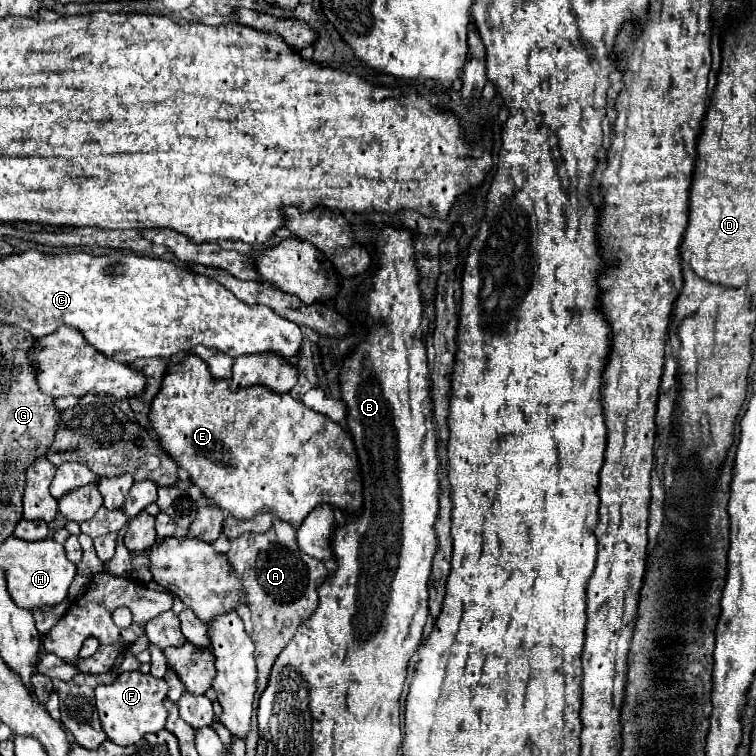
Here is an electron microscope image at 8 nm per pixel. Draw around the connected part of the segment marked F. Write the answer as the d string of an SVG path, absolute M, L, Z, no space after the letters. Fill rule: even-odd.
M139 670L123 672L109 686L97 686L95 688L97 712L109 740L119 746L131 746L131 744L137 744L145 734L165 728L167 714L163 708L163 700L167 698L167 690L169 688L165 680L159 680L151 674L143 674Z

